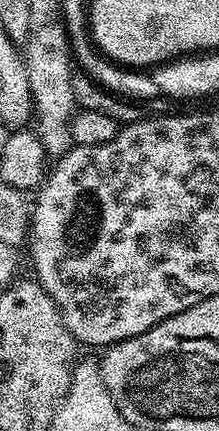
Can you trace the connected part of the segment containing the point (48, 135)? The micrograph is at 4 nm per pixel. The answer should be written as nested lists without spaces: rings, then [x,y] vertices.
[[[62,24],[39,25],[32,28],[30,37],[25,42],[25,64],[27,78],[33,98],[33,121],[41,139],[41,147],[45,147],[48,158],[58,159],[73,148],[71,140],[71,119],[77,106],[73,99],[73,54],[71,42],[67,39],[67,30]]]

